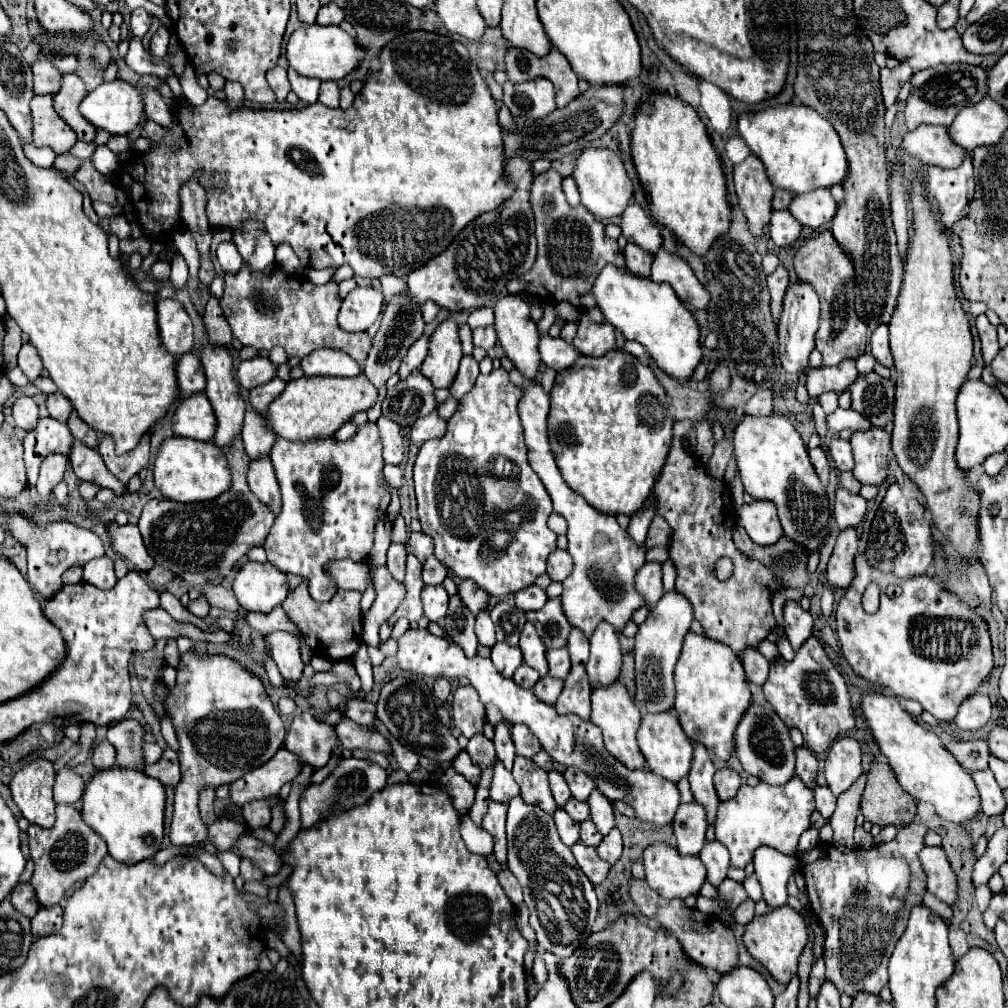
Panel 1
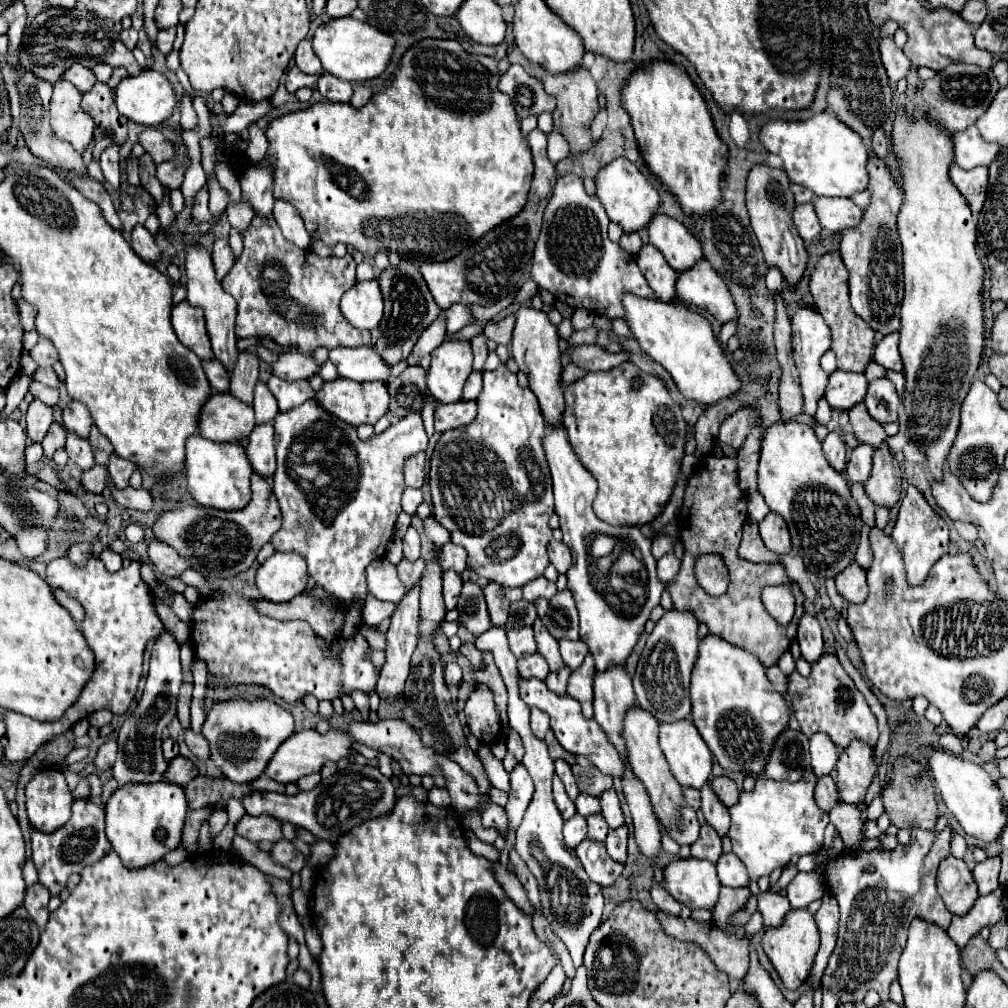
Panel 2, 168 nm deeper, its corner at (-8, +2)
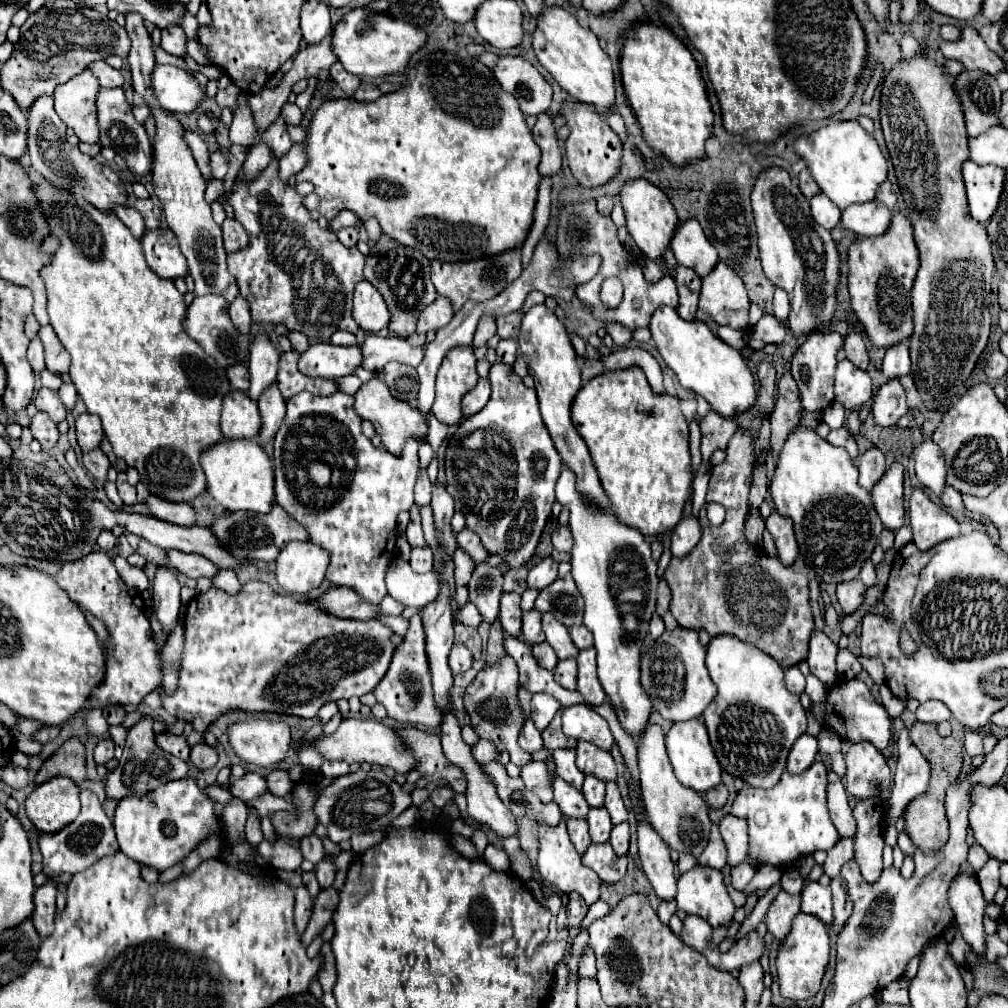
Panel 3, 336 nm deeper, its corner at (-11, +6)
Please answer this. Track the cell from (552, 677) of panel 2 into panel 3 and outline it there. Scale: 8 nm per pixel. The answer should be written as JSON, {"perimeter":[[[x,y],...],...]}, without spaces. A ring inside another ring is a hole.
{"perimeter":[[[575,658],[571,660],[559,660],[559,664],[553,670],[555,680],[567,688],[567,690],[575,690],[577,688],[577,662]]]}

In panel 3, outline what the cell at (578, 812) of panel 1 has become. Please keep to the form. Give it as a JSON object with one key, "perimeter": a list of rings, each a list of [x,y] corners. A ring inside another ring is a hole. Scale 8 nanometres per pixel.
{"perimeter":[[[587,776],[581,792],[589,806],[603,806],[603,800],[605,800],[605,782],[603,780],[595,780],[595,776]]]}

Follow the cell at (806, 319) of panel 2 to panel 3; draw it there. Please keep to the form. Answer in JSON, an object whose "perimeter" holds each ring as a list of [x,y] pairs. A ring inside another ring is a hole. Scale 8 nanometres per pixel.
{"perimeter":[[[835,332],[829,334],[811,334],[805,338],[805,342],[797,348],[793,362],[791,362],[791,374],[797,382],[799,396],[801,396],[801,406],[803,410],[809,412],[823,412],[833,400],[833,376],[835,376],[835,366],[837,366],[837,350],[843,346],[843,338]]]}

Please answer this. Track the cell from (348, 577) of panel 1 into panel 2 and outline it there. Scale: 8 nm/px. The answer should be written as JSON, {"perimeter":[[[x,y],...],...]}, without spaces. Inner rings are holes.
{"perimeter":[[[386,558],[374,560],[368,566],[366,580],[368,580],[368,592],[374,594],[378,600],[388,600],[392,604],[398,604],[406,594],[404,586],[398,580],[396,566],[390,564]]]}

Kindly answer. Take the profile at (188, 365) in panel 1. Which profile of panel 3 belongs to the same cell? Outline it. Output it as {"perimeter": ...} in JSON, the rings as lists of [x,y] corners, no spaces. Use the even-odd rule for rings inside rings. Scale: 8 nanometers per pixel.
{"perimeter":[[[237,364],[237,366],[229,368],[227,376],[229,376],[231,388],[241,390],[241,392],[247,392],[247,384],[249,384],[249,372],[247,372],[247,366],[245,366],[245,364]]]}

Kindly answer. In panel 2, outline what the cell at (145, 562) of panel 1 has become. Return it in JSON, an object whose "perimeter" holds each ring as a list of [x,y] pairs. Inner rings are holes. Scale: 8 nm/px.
{"perimeter":[[[156,540],[148,544],[148,558],[154,564],[154,568],[168,578],[178,578],[188,568],[188,560],[178,556],[174,548]]]}

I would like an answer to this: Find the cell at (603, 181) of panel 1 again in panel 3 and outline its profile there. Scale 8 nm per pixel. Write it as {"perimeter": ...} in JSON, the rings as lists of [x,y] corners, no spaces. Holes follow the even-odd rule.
{"perimeter":[[[637,178],[623,188],[619,200],[625,208],[627,230],[633,236],[633,240],[637,242],[639,250],[649,260],[655,260],[655,262],[663,264],[663,254],[669,248],[669,242],[671,242],[671,236],[675,234],[675,228],[679,226],[679,216],[675,216],[675,208],[671,206],[669,198],[659,188],[655,188],[651,182],[643,180],[643,178]]]}

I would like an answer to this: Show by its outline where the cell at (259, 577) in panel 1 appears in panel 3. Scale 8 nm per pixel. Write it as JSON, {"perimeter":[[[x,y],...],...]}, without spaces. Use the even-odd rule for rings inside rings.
{"perimeter":[[[289,542],[277,556],[277,582],[289,592],[303,596],[325,580],[329,552],[311,542]]]}

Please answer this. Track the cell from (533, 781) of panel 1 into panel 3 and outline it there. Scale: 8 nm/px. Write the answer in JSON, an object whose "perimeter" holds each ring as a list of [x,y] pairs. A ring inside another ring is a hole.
{"perimeter":[[[555,778],[553,790],[555,790],[555,802],[559,804],[561,812],[563,812],[567,818],[585,818],[585,816],[587,816],[589,806],[587,806],[583,794],[581,794],[577,788],[569,786],[569,784],[567,784],[565,780],[561,780],[561,778]]]}

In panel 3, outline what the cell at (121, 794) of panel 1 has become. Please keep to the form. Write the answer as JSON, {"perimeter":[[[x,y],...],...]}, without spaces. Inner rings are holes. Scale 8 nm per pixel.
{"perimeter":[[[193,778],[173,780],[145,796],[127,796],[119,800],[113,824],[121,852],[157,872],[179,864],[211,832],[221,832],[221,820],[215,816],[211,798]]]}

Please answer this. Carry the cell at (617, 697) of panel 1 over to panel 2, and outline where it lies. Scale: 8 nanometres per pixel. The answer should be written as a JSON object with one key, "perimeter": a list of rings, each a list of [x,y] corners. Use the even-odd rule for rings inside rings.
{"perimeter":[[[640,706],[628,708],[628,712],[624,714],[624,742],[628,748],[628,764],[630,764],[632,772],[646,786],[646,792],[652,800],[656,816],[662,820],[662,824],[666,826],[666,830],[678,844],[694,844],[698,838],[700,822],[696,818],[696,812],[692,808],[684,806],[682,794],[680,794],[680,784],[672,776],[672,772],[664,760],[664,754],[658,746],[658,720],[650,712],[644,712]]]}

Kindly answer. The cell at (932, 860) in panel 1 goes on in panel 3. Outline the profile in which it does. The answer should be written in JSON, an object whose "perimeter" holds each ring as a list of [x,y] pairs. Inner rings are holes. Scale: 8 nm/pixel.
{"perimeter":[[[959,874],[949,888],[949,902],[955,912],[955,924],[961,930],[963,940],[971,946],[973,952],[985,954],[985,900],[979,888],[979,882],[973,874]]]}

